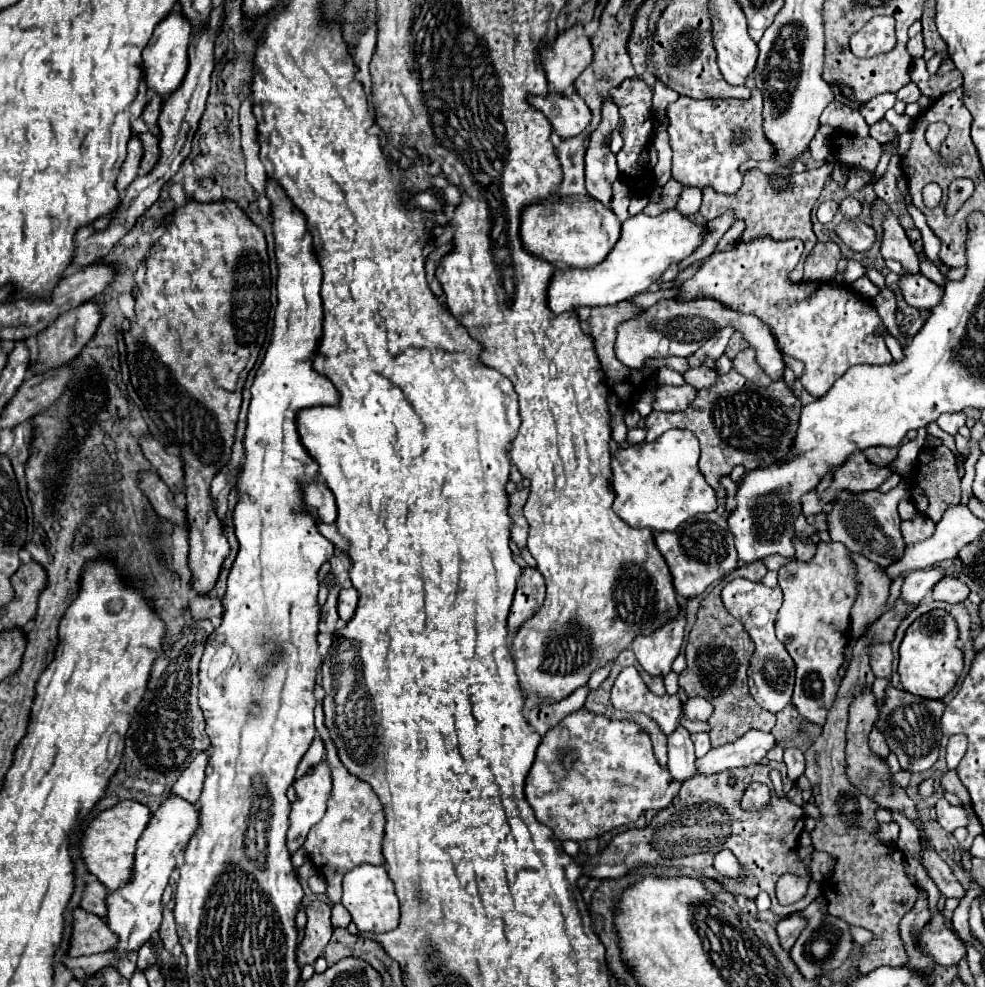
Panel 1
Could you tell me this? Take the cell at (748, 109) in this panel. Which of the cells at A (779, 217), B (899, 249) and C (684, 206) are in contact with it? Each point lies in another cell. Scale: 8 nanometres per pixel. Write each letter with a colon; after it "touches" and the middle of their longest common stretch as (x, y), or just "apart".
A: touches (724, 193)
B: apart
C: touches (692, 188)

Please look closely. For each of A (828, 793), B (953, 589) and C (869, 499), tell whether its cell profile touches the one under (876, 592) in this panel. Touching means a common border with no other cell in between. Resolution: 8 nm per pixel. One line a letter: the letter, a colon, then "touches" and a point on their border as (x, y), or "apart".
A: touches (872, 623)
B: apart
C: touches (869, 559)

